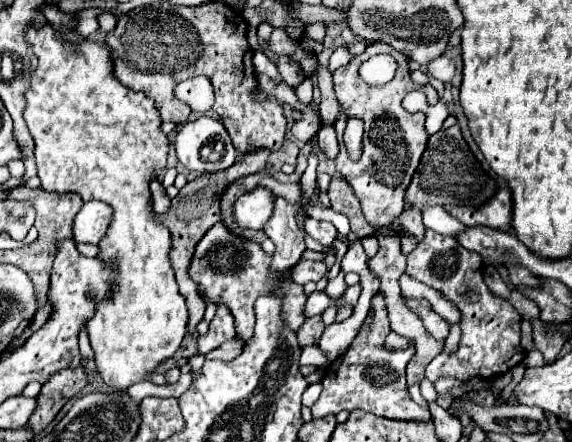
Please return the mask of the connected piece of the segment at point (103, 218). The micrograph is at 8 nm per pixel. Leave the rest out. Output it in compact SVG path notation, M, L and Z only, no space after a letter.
M101 201L85 203L73 221L73 241L97 245L97 241L105 235L109 221L111 221L109 205L105 205Z

